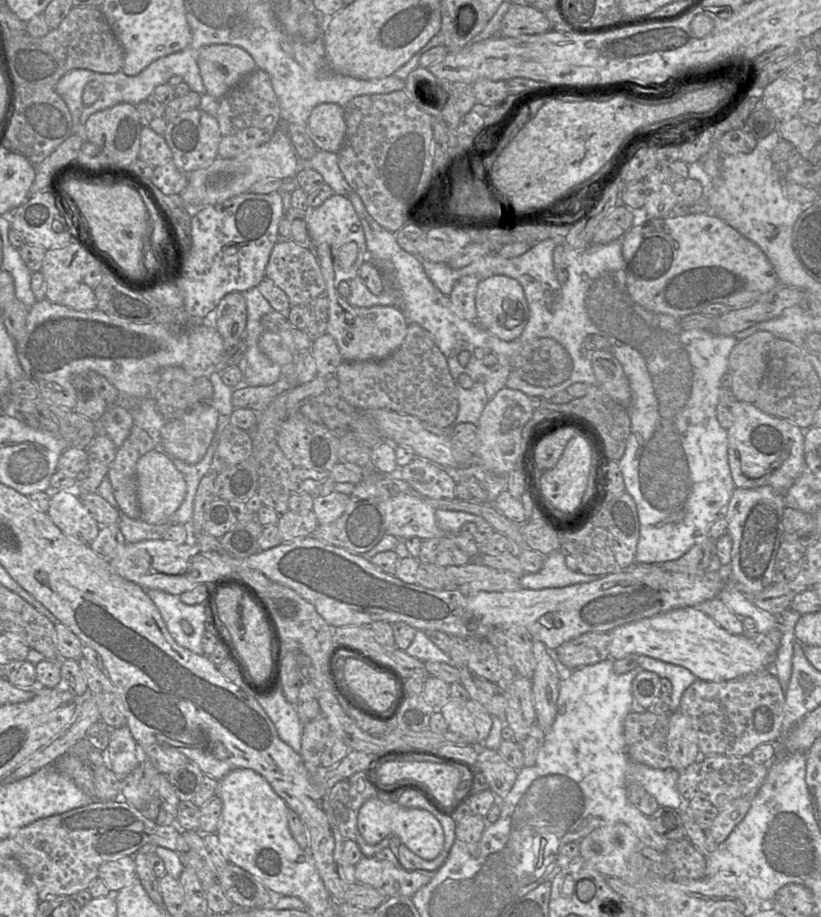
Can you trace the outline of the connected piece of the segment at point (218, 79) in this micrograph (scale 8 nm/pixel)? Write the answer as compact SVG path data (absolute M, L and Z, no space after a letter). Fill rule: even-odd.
M217 44L198 50L197 64L206 93L221 99L257 69L253 58L243 49Z

